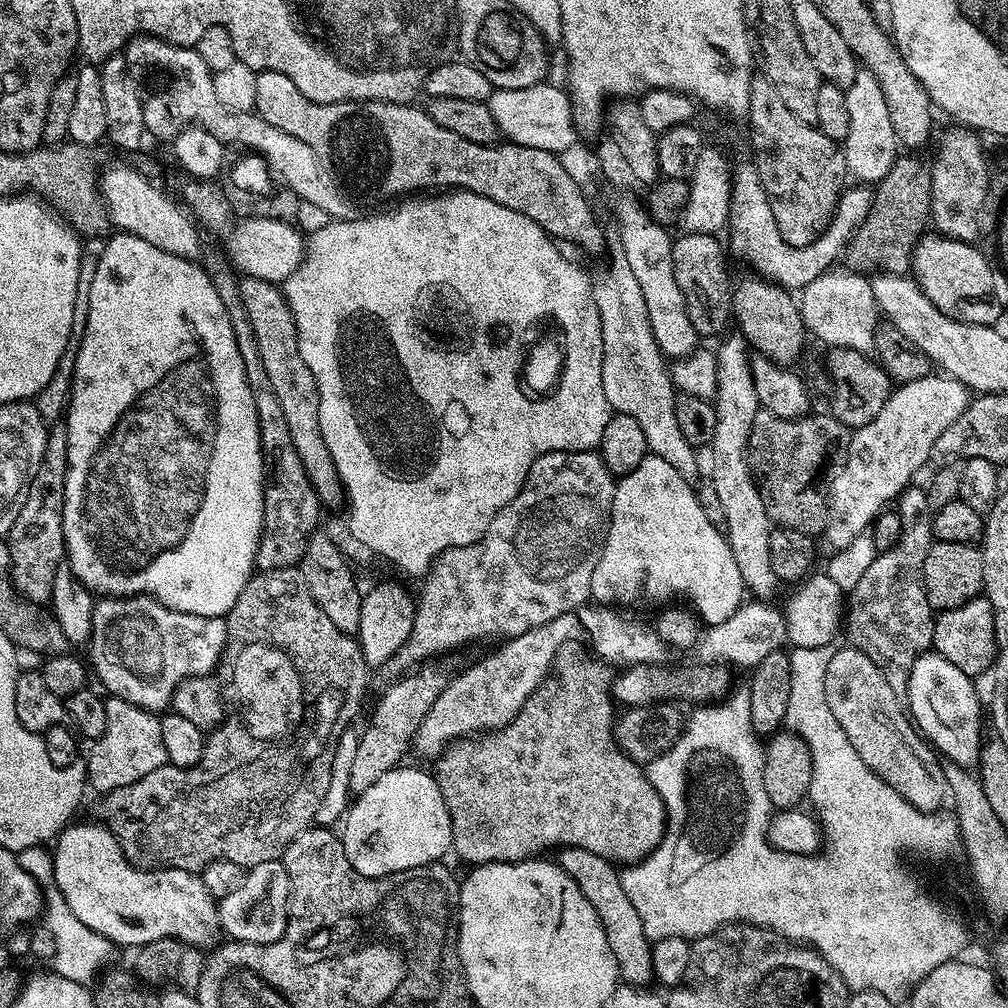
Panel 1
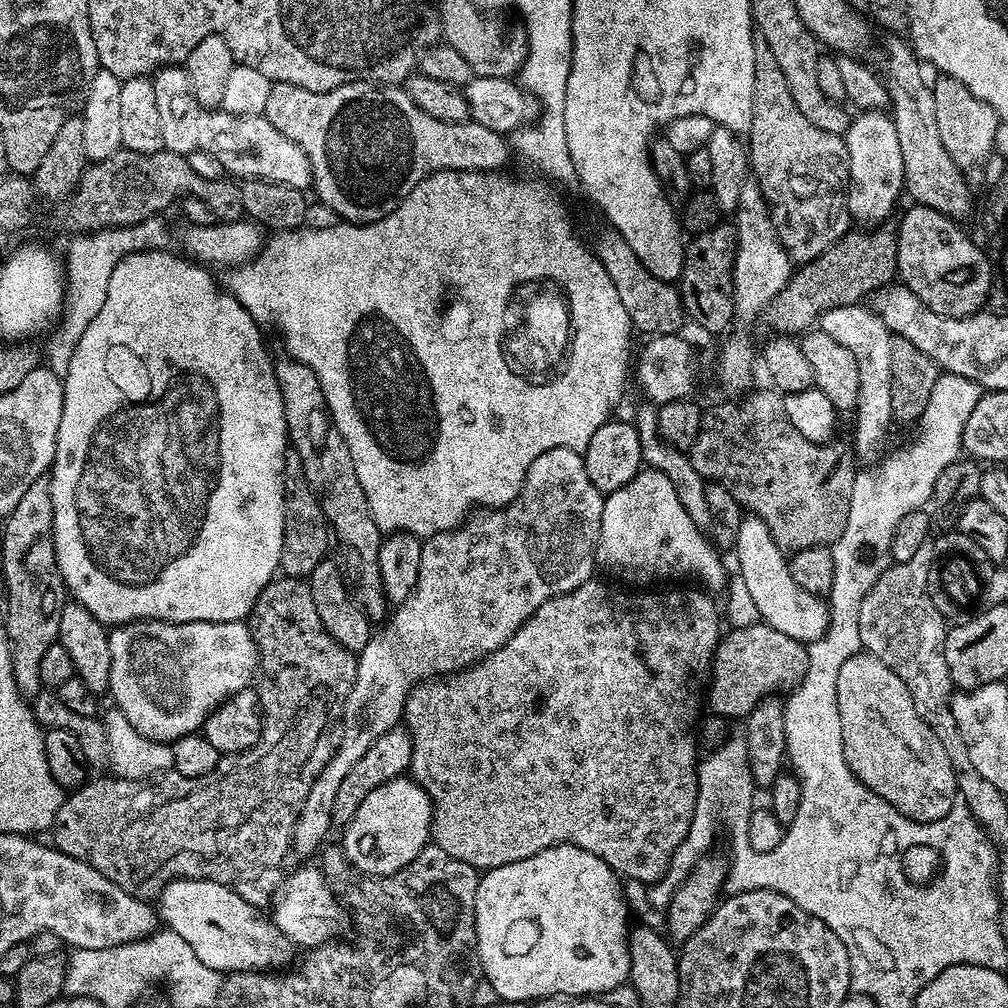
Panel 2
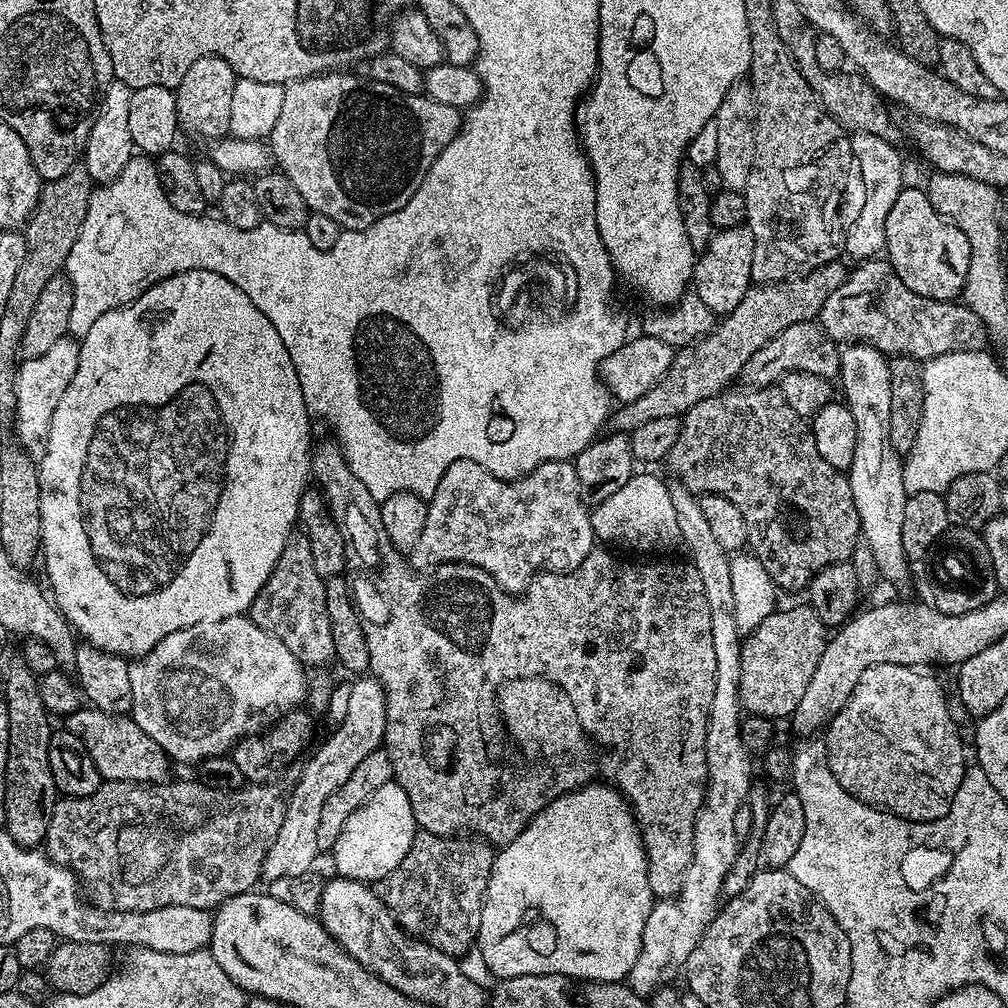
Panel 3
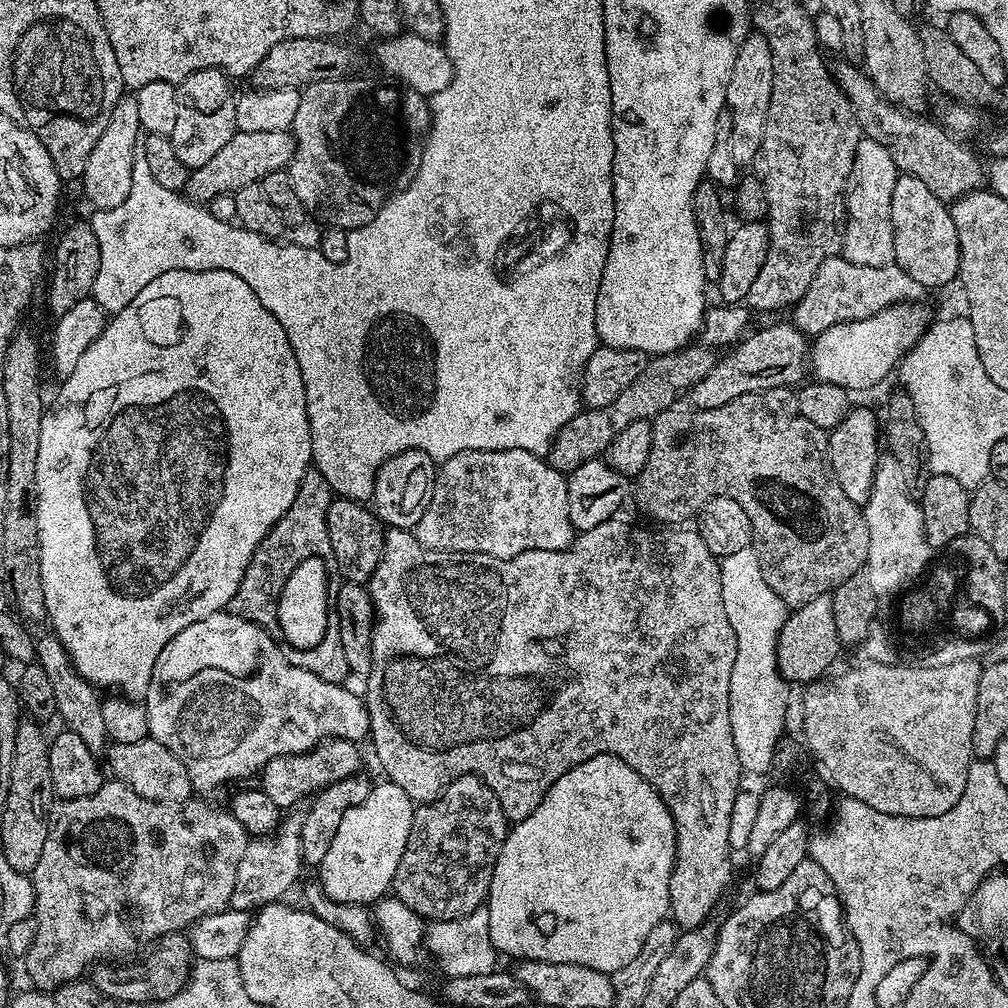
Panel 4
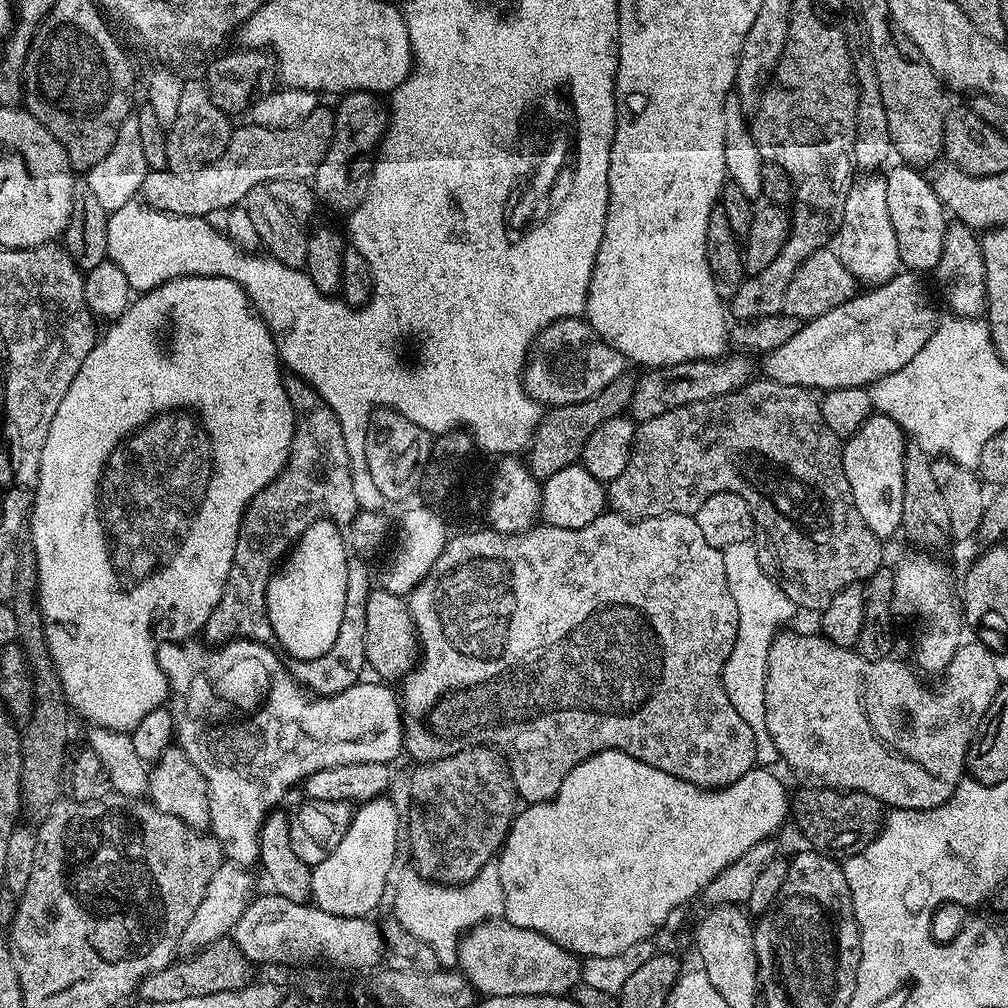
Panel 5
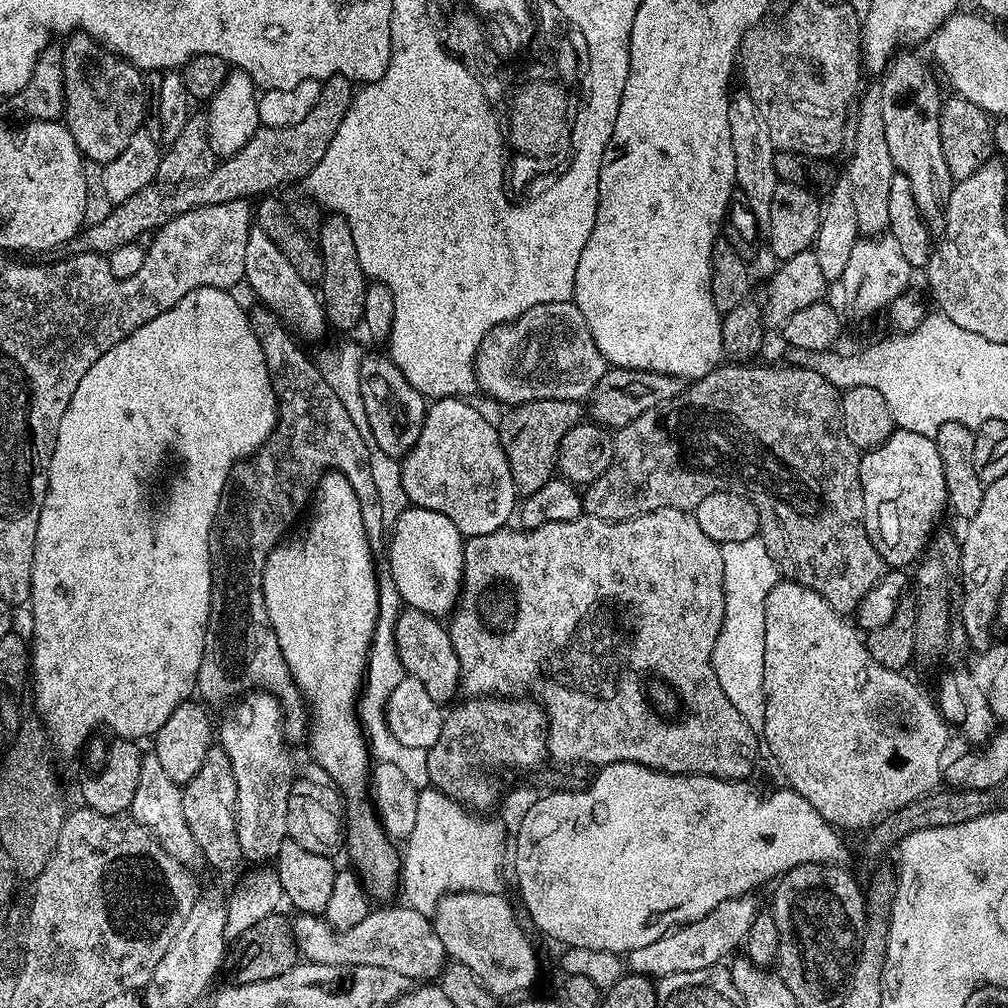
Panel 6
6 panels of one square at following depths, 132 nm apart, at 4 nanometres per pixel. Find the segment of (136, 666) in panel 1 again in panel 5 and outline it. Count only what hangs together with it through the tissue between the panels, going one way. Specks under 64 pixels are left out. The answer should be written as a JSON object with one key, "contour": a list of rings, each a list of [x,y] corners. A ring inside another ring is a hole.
{"contour":[[[189,638],[183,642],[173,642],[170,644],[160,644],[156,649],[156,657],[160,662],[160,672],[168,677],[168,690],[170,693],[170,711],[172,713],[172,726],[174,729],[175,743],[184,751],[186,758],[206,778],[208,783],[208,797],[210,798],[210,832],[215,836],[221,848],[224,849],[225,857],[231,863],[252,866],[260,859],[260,841],[264,830],[264,820],[271,812],[281,807],[284,795],[292,787],[299,785],[310,774],[318,770],[333,768],[339,764],[357,764],[358,762],[374,762],[375,764],[393,763],[392,759],[396,755],[401,755],[404,747],[404,718],[402,715],[402,705],[397,693],[392,692],[387,683],[375,682],[367,684],[361,682],[342,690],[342,694],[326,696],[309,692],[306,688],[301,688],[300,684],[288,672],[287,663],[279,660],[271,651],[269,645],[259,644],[253,640],[229,640],[227,644],[219,646],[209,646],[207,643],[195,644],[195,639]]]}

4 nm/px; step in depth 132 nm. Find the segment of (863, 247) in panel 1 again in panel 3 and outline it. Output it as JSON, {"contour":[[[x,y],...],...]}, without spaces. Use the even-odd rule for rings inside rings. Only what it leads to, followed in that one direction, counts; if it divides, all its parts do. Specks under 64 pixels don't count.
{"contour":[[[840,262],[823,264],[806,276],[795,276],[777,284],[761,284],[749,288],[742,302],[738,302],[738,306],[734,306],[734,310],[727,313],[708,335],[690,346],[679,349],[673,355],[670,370],[666,370],[666,374],[662,374],[658,383],[650,386],[650,390],[646,390],[642,398],[634,398],[634,402],[629,404],[620,404],[611,413],[611,431],[616,434],[631,434],[635,428],[642,426],[642,422],[651,422],[654,418],[683,417],[684,413],[698,406],[698,402],[719,396],[731,385],[728,383],[732,379],[735,381],[739,377],[742,366],[746,366],[746,362],[750,362],[750,358],[758,354],[758,350],[762,350],[766,342],[770,342],[770,338],[778,338],[778,334],[782,334],[786,326],[798,326],[798,322],[815,321],[819,317],[822,306],[826,306],[826,298],[830,298],[830,294],[834,294],[834,290],[838,290],[838,286],[842,286],[842,282],[848,277],[849,269],[843,268],[842,265]]]}

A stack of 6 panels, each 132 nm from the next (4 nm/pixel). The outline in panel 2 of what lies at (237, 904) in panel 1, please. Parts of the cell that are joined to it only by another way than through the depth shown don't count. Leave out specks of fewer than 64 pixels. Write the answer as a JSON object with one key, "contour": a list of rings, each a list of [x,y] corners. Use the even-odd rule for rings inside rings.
{"contour":[[[315,867],[312,868],[300,868],[289,880],[287,877],[281,883],[271,905],[273,908],[272,916],[270,915],[271,923],[287,940],[296,946],[305,944],[305,949],[308,950],[327,944],[335,937],[332,935],[340,924],[341,908],[333,889],[326,883],[323,875]]]}

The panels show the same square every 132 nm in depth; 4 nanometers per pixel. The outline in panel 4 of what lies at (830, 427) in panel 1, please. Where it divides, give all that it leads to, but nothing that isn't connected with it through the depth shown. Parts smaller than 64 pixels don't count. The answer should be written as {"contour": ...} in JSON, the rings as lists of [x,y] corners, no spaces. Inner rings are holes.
{"contour":[[[771,388],[761,392],[742,394],[738,398],[734,398],[734,402],[726,402],[726,406],[718,406],[714,410],[698,408],[687,410],[688,412],[679,412],[678,409],[679,407],[676,406],[668,408],[650,422],[652,426],[650,458],[646,458],[646,466],[642,466],[639,476],[634,480],[634,500],[636,496],[641,510],[646,515],[653,516],[656,519],[653,521],[664,526],[680,526],[688,522],[691,516],[693,519],[703,504],[710,502],[710,498],[719,496],[734,498],[734,502],[738,502],[738,506],[742,506],[742,510],[746,510],[746,518],[750,518],[752,523],[751,548],[755,550],[758,562],[761,564],[762,577],[789,609],[801,608],[806,602],[810,602],[810,598],[829,595],[839,584],[846,582],[846,578],[850,578],[850,574],[861,572],[867,562],[867,550],[869,549],[869,531],[864,521],[861,505],[850,502],[850,498],[846,498],[842,486],[838,486],[836,476],[828,462],[828,437],[825,429],[814,426],[814,422],[802,418],[792,388]]]}

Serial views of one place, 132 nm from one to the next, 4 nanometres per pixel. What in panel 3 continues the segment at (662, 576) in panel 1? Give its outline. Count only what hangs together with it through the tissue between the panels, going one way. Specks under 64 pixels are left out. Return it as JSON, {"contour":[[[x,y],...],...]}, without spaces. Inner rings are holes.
{"contour":[[[640,470],[622,486],[622,490],[610,494],[606,502],[591,509],[592,534],[597,541],[608,546],[625,544],[636,552],[652,552],[655,548],[672,548],[680,540],[678,522],[674,518],[674,502],[670,502],[670,490],[665,481],[651,476],[651,471]]]}

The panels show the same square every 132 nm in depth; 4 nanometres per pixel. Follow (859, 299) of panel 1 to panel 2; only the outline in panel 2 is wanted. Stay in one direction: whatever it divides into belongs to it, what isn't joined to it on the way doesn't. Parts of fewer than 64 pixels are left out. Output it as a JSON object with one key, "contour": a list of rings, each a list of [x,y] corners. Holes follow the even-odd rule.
{"contour":[[[863,303],[843,304],[823,312],[818,321],[819,331],[830,334],[830,338],[834,338],[834,342],[846,346],[850,350],[850,354],[854,354],[854,362],[858,362],[858,398],[854,409],[856,429],[852,432],[853,441],[851,440],[851,443],[861,461],[872,460],[879,454],[880,447],[884,444],[884,435],[887,434],[888,427],[893,427],[894,424],[890,404],[890,342],[893,337],[892,331],[885,326],[877,312],[871,307],[864,307]]]}

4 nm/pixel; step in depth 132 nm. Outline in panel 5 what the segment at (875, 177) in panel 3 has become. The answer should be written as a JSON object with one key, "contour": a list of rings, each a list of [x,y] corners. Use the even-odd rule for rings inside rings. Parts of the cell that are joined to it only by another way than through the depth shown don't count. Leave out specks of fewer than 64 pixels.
{"contour":[[[864,174],[853,183],[850,194],[846,194],[846,214],[842,214],[842,226],[838,233],[838,243],[834,251],[842,266],[850,270],[857,282],[864,286],[875,286],[893,280],[902,265],[898,254],[898,238],[894,238],[894,226],[890,222],[890,210],[886,210],[886,182],[880,174]]]}

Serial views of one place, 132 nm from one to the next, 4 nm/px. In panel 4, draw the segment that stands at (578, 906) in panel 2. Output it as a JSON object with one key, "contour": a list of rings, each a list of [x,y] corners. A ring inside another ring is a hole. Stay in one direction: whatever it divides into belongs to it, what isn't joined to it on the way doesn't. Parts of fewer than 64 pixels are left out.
{"contour":[[[598,754],[562,774],[542,798],[542,802],[525,820],[517,820],[511,825],[506,842],[498,854],[490,890],[486,901],[489,937],[497,953],[513,956],[513,961],[537,960],[551,964],[573,964],[590,966],[590,970],[613,973],[622,970],[622,966],[634,962],[654,926],[658,926],[669,915],[668,887],[672,877],[672,867],[676,865],[676,823],[662,798],[626,762],[610,754]]]}

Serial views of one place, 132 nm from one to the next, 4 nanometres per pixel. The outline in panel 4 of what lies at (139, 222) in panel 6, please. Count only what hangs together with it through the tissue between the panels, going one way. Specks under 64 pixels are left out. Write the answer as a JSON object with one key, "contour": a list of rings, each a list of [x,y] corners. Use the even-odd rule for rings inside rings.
{"contour":[[[291,131],[271,132],[270,134],[246,134],[237,132],[232,135],[230,142],[206,162],[206,166],[198,166],[188,173],[186,195],[189,200],[204,206],[219,195],[235,194],[242,186],[259,184],[266,174],[274,174],[287,169],[296,153],[296,141]]]}

